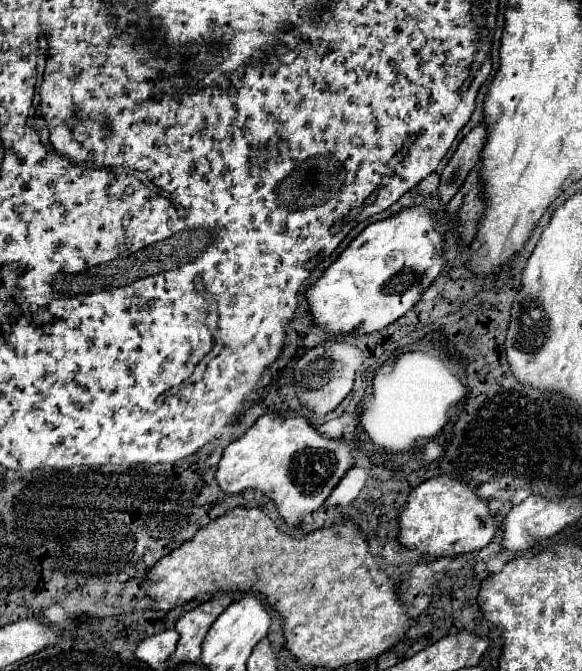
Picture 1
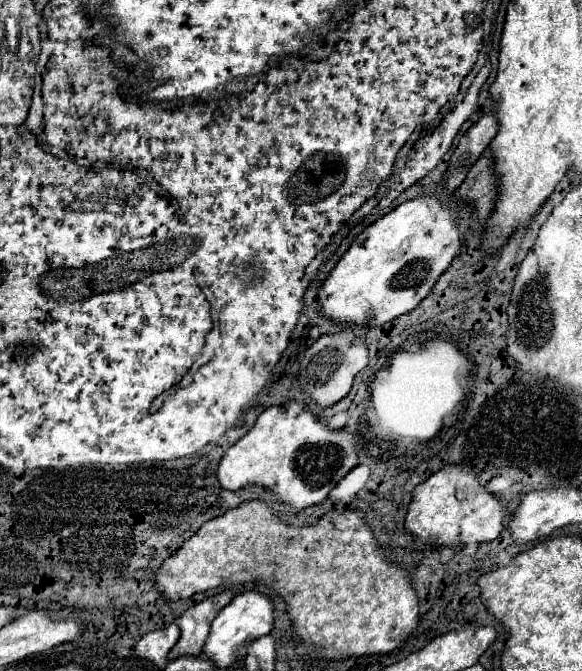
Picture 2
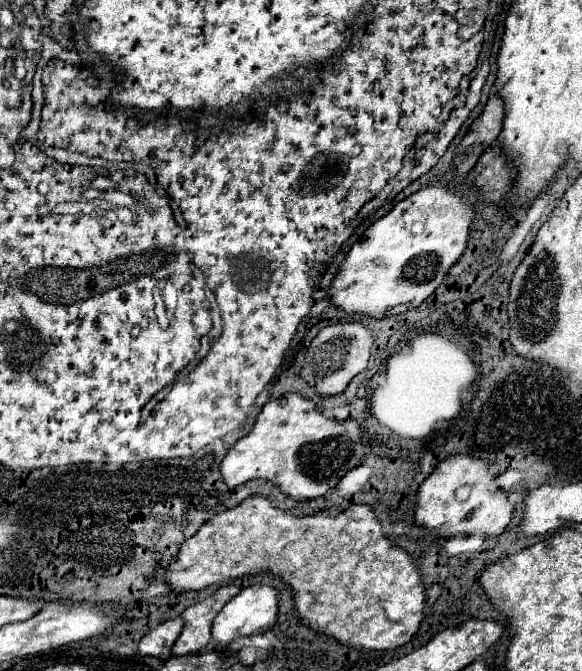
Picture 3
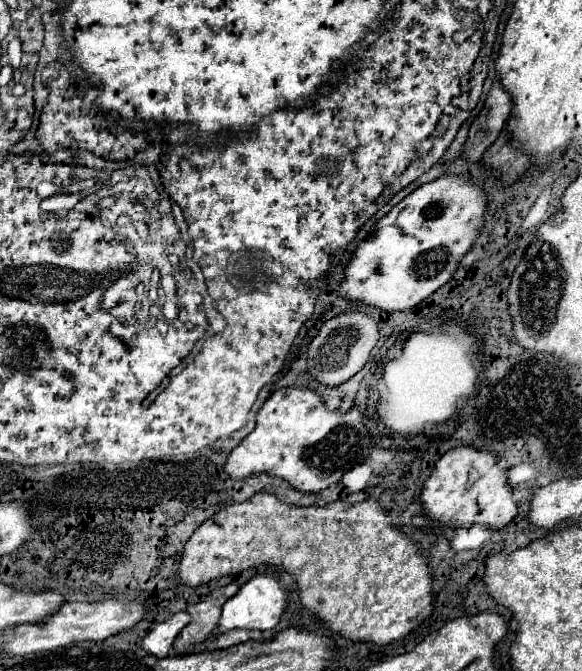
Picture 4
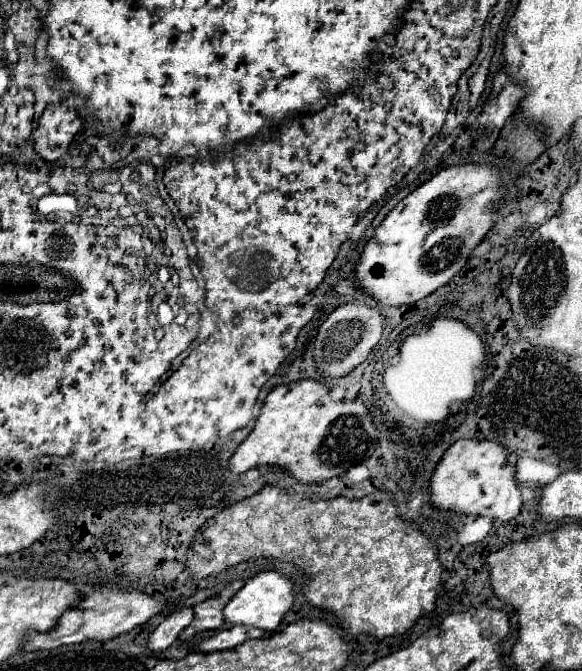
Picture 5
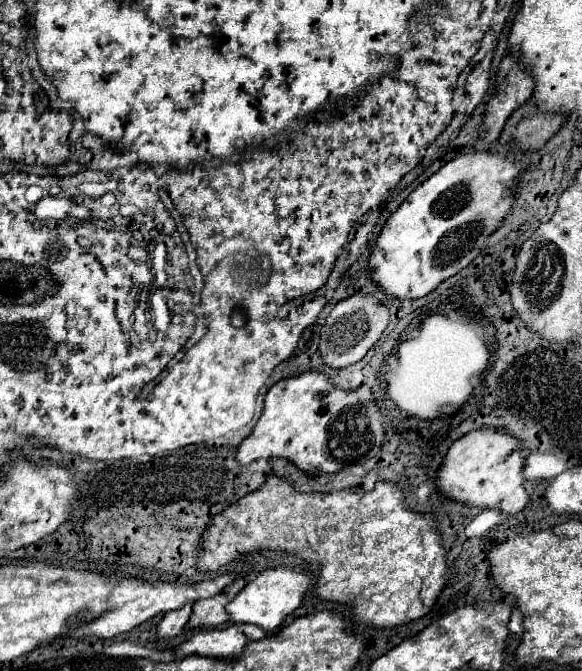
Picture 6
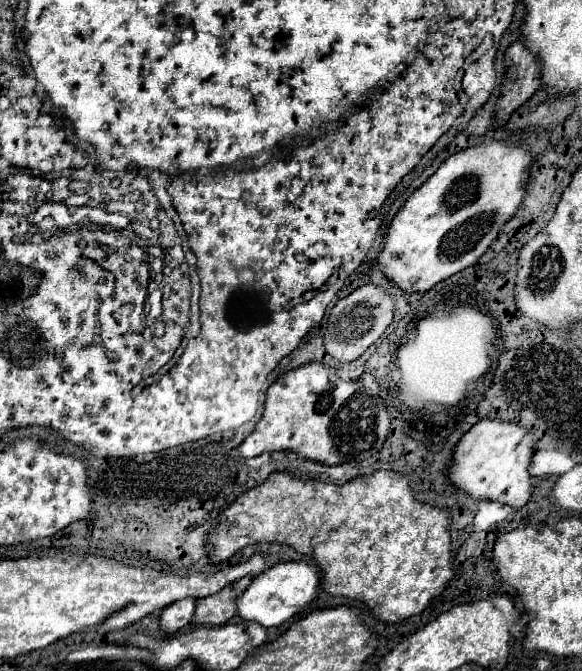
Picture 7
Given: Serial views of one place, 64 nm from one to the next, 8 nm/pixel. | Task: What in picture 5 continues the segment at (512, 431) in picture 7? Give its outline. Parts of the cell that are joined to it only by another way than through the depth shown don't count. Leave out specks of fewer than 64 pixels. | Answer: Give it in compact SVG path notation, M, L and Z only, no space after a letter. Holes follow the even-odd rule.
M458 440L456 444L452 444L442 460L438 462L432 478L430 478L430 504L438 510L448 510L448 512L456 512L462 516L488 516L494 522L508 522L512 518L518 516L520 506L522 506L522 496L520 496L520 488L518 482L514 478L514 464L510 460L508 450L504 450L504 446L492 442L492 440Z

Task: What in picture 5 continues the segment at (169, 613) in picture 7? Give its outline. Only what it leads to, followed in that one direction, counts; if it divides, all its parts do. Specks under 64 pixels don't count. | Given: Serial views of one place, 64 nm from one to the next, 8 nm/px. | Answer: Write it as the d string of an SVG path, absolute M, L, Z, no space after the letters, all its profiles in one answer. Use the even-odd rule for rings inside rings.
M180 608L176 610L174 614L170 614L148 638L148 648L156 654L164 652L170 644L176 642L178 634L192 622L194 618L194 612L192 608Z

